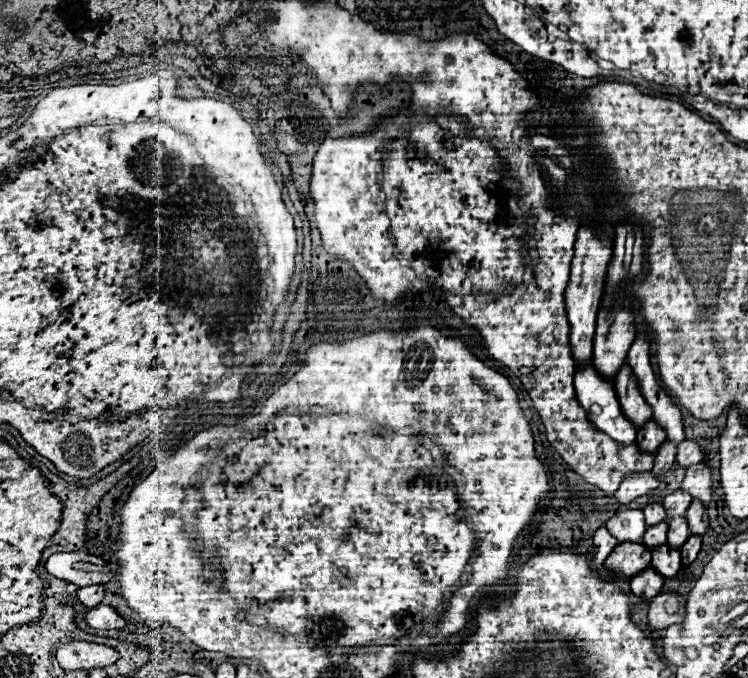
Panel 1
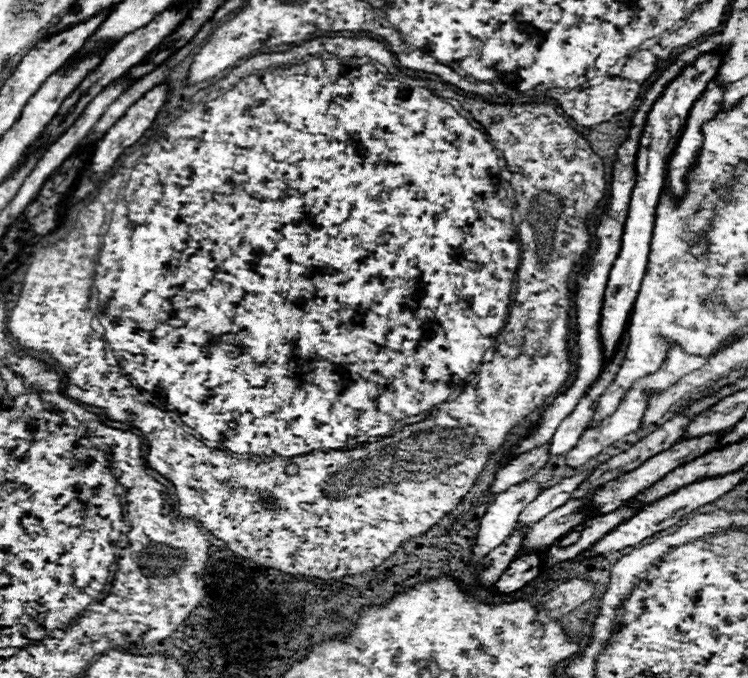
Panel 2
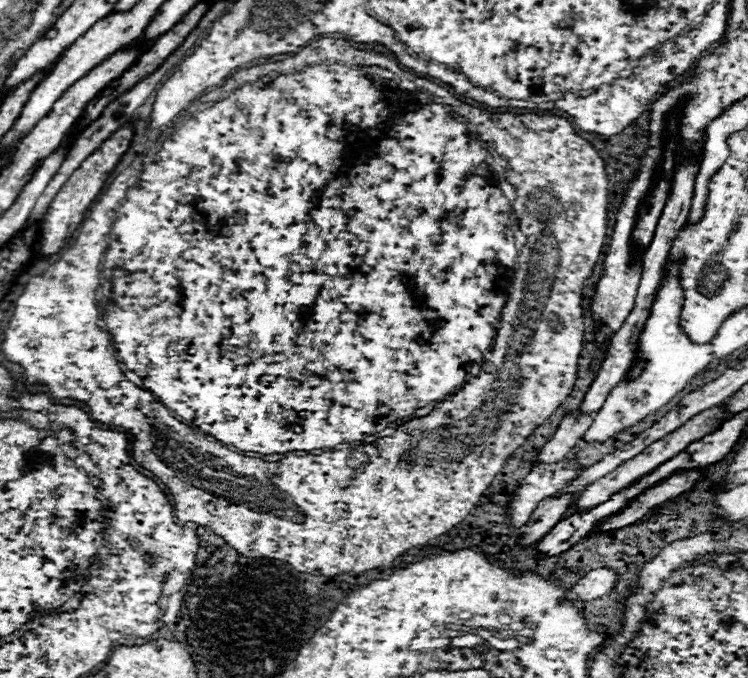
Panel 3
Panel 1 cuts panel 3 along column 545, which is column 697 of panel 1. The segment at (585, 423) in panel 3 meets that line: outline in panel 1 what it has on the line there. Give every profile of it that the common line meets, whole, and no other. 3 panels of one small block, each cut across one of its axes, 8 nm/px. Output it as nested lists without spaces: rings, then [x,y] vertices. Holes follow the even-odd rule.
[[[684,440],[678,444],[678,450],[676,450],[676,464],[682,466],[682,468],[688,468],[692,464],[698,464],[704,460],[704,452],[700,450],[698,444],[690,442],[690,440]]]

